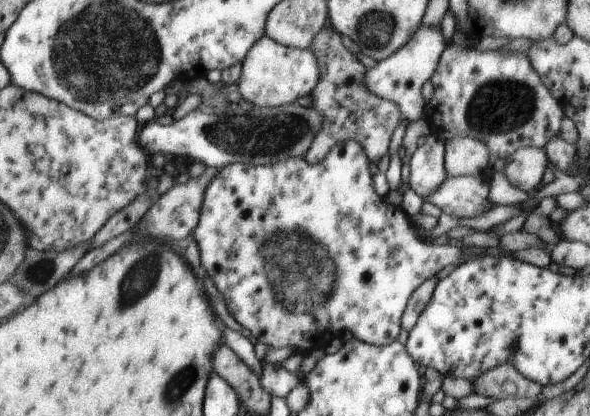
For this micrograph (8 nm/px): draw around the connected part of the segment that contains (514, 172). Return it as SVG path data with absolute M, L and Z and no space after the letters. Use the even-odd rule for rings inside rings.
M531 146L521 147L511 153L503 169L507 181L528 194L538 189L552 173L552 166L543 148Z

